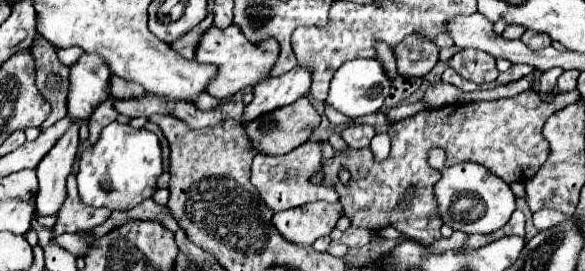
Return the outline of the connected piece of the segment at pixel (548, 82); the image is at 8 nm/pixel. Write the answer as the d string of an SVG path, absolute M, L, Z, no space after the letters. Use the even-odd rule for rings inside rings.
M552 68L552 70L546 70L546 72L540 76L540 92L542 92L542 94L546 94L548 90L556 88L556 80L558 80L558 76L560 76L562 72L564 72L562 68Z

